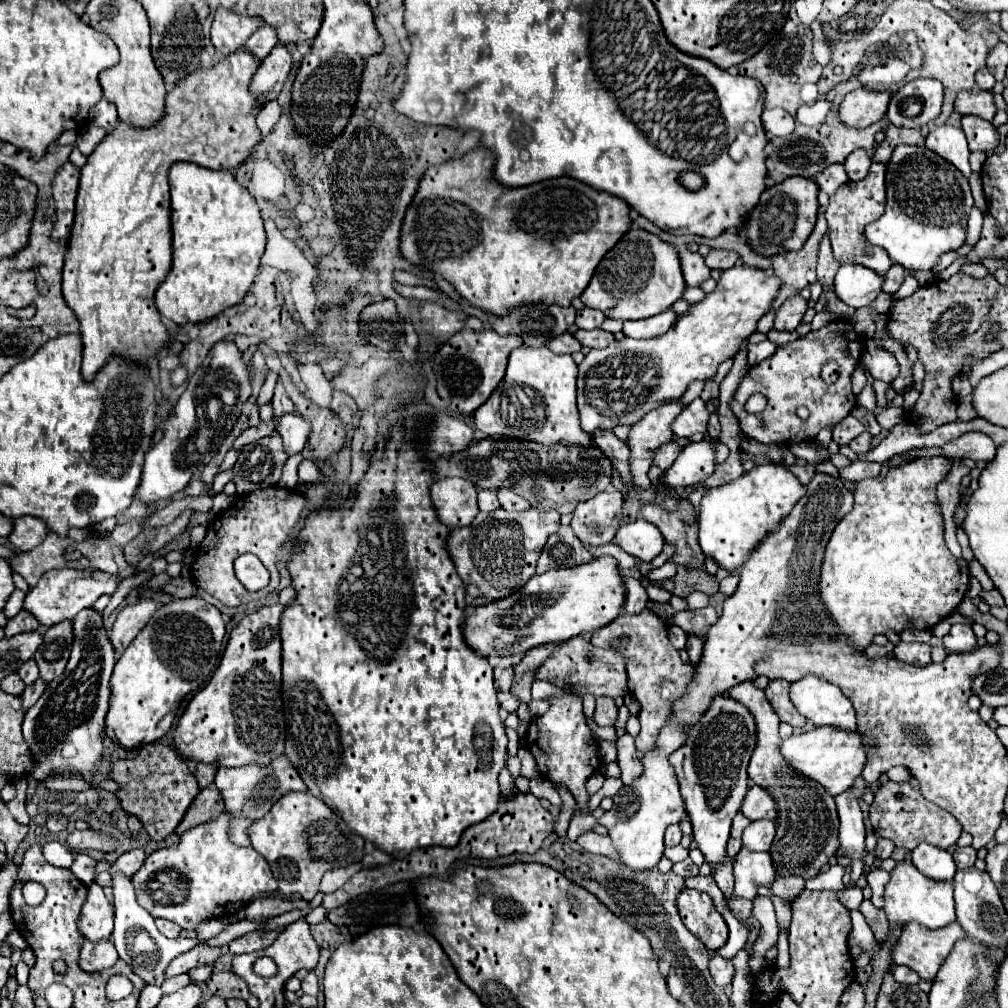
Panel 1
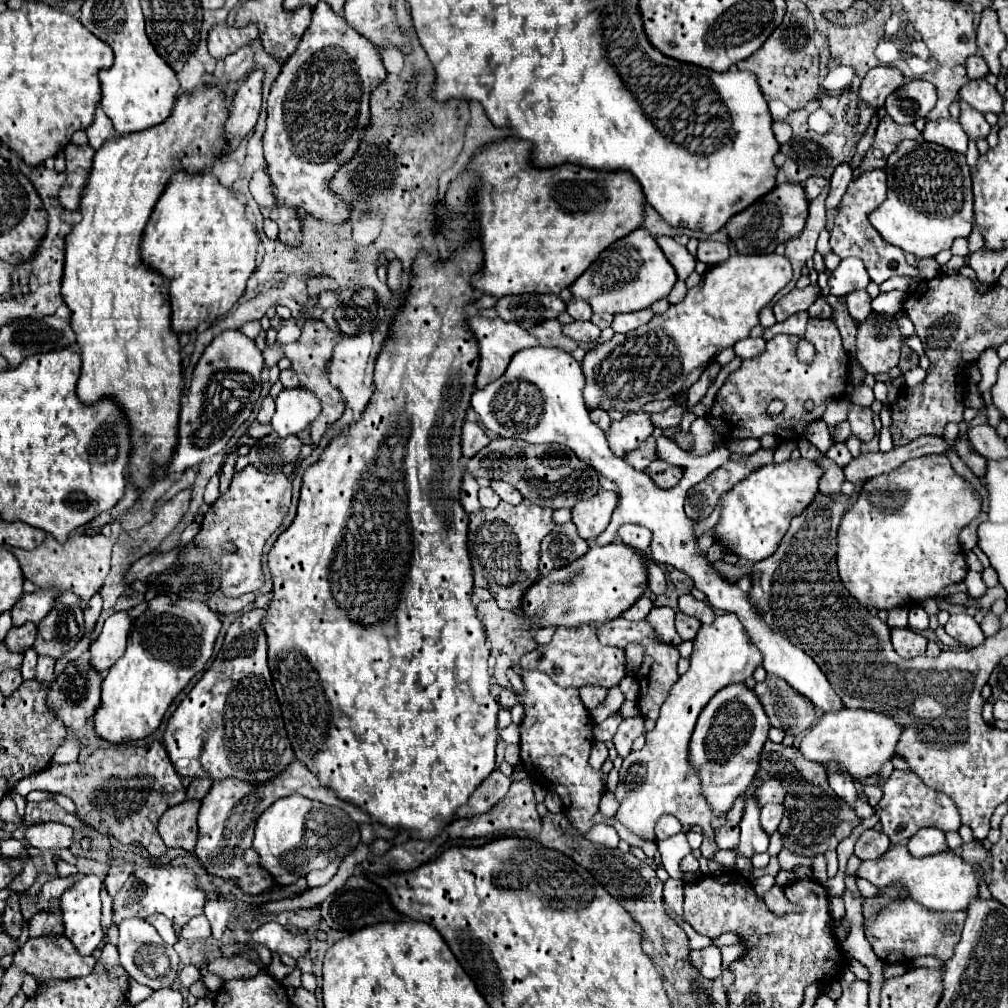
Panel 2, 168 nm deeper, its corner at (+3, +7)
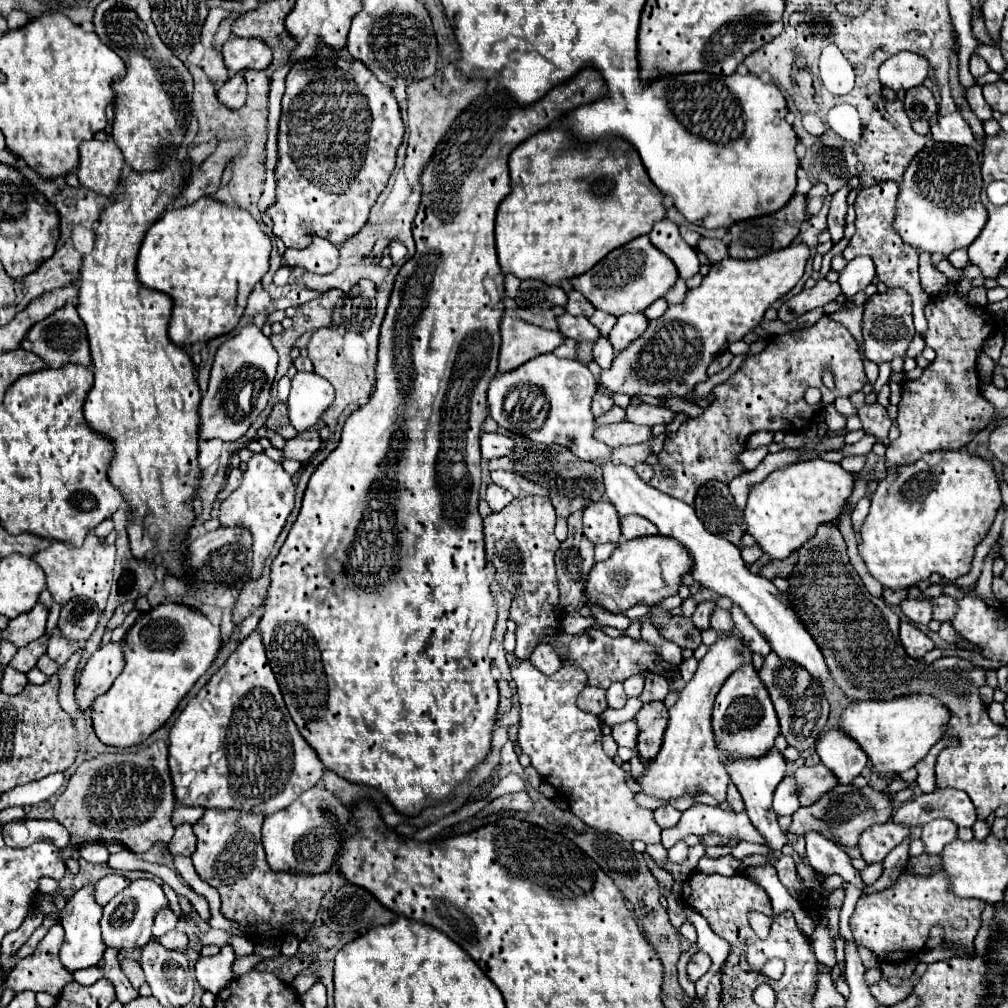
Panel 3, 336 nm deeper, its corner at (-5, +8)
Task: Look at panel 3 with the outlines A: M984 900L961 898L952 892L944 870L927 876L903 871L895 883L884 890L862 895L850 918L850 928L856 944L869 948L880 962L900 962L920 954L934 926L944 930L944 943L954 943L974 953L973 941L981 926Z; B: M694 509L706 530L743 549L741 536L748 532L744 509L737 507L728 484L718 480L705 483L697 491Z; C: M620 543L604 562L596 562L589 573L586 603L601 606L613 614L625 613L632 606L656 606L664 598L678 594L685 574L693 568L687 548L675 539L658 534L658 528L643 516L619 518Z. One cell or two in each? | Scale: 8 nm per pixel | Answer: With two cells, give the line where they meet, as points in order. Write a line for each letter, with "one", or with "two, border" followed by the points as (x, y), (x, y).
A: one
B: one
C: two, border (657, 533), (638, 537), (620, 541)

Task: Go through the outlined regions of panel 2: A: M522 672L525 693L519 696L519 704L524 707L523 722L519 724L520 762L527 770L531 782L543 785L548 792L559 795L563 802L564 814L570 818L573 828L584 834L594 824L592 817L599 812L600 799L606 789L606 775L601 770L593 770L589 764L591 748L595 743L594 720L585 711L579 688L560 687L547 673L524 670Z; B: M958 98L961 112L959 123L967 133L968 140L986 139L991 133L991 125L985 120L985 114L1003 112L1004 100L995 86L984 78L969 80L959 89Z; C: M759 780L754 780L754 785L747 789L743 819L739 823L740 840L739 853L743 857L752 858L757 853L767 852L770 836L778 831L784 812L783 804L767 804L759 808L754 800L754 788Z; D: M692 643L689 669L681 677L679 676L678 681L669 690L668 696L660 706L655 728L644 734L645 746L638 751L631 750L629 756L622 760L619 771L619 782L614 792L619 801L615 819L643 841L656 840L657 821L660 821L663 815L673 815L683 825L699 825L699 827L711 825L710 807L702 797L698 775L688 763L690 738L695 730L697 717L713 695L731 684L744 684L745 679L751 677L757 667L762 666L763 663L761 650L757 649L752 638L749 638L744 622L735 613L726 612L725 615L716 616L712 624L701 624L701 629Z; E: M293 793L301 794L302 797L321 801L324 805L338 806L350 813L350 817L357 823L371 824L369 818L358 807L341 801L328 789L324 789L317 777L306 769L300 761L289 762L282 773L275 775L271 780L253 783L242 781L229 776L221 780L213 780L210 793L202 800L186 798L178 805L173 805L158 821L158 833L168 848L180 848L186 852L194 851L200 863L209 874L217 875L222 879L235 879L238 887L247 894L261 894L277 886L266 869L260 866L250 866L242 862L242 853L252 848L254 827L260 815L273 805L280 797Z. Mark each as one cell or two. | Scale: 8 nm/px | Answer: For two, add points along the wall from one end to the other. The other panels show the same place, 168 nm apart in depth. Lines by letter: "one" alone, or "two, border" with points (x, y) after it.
A: one
B: two, border (960, 101), (964, 100), (984, 114)
C: two, border (760, 808), (759, 824), (769, 836)
D: one
E: two, border (202, 800), (197, 816), (197, 840), (194, 850)

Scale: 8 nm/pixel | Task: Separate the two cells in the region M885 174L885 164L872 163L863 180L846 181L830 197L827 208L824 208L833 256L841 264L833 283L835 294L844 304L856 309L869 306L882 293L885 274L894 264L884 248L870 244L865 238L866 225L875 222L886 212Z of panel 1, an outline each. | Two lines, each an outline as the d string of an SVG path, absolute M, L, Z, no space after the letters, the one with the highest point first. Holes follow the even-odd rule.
M872 163L867 176L858 182L846 181L833 196L827 208L824 208L825 218L828 223L829 240L833 250L834 259L843 264L856 264L865 266L869 270L878 273L879 276L885 277L888 269L893 266L894 262L888 253L881 246L870 244L865 238L866 225L875 222L884 214L887 203L886 194L886 165Z
M856 264L840 265L834 280L836 295L852 308L869 306L882 293L884 277Z

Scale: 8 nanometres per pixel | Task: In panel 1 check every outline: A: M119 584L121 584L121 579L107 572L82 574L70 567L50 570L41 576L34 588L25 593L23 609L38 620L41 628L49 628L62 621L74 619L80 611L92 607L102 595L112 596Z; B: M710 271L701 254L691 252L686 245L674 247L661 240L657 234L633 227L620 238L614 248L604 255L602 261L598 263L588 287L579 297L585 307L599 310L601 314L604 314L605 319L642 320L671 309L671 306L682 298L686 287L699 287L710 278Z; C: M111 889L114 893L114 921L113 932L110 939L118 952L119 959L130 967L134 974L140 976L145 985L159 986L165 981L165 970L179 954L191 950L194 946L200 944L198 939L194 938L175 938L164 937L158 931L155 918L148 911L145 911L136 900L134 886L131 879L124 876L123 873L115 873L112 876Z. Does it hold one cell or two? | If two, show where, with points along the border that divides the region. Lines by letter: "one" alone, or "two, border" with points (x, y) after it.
A: one
B: two, border (677, 247), (679, 266), (687, 286)
C: one

